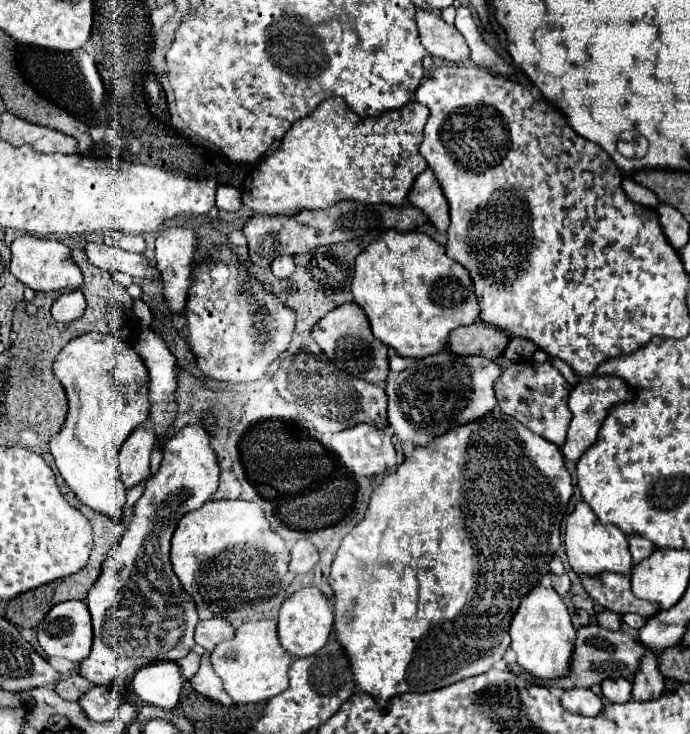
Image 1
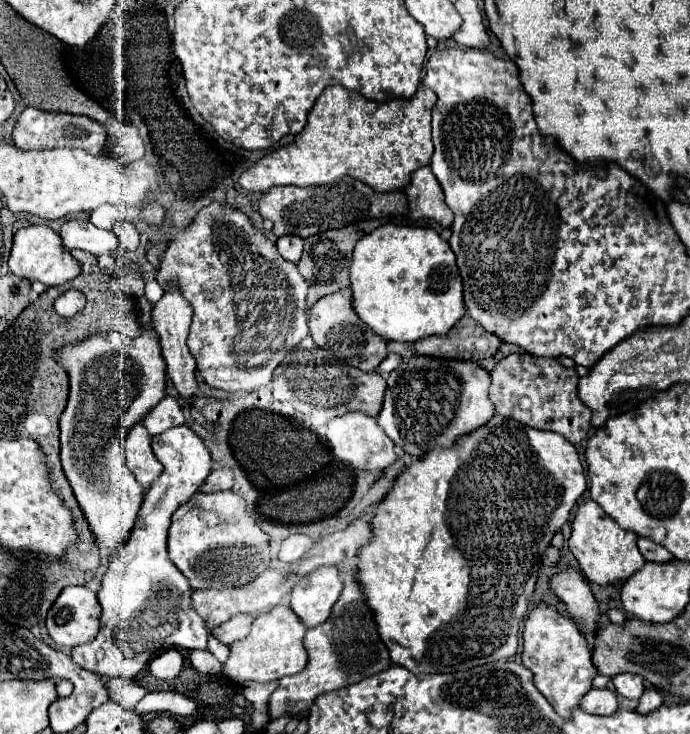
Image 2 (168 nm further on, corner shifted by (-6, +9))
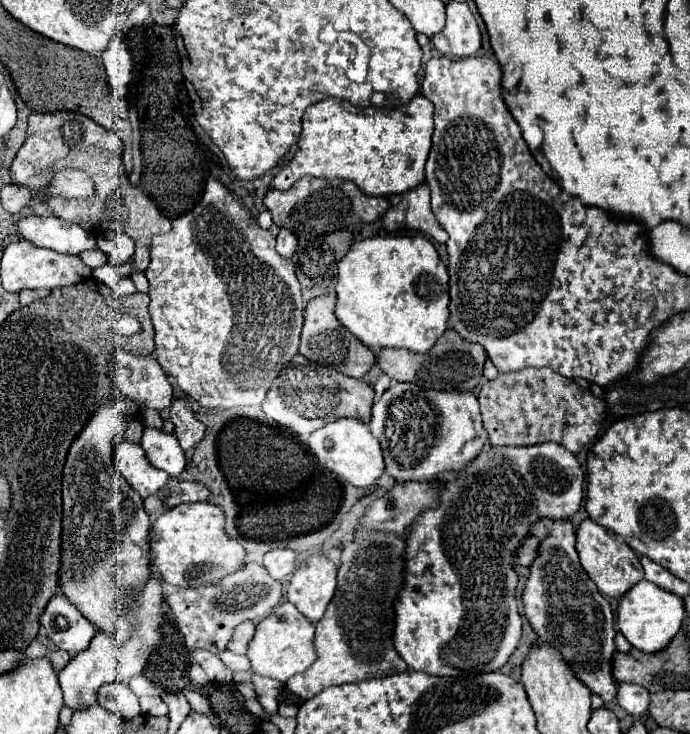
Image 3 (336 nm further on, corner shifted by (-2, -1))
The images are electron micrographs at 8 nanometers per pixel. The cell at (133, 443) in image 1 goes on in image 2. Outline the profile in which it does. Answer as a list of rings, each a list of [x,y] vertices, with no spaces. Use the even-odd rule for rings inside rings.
[[[138,422],[128,432],[124,448],[126,448],[126,460],[128,460],[130,472],[134,474],[138,484],[146,490],[152,484],[152,480],[160,476],[164,468],[152,452],[152,436],[148,434],[142,422]]]

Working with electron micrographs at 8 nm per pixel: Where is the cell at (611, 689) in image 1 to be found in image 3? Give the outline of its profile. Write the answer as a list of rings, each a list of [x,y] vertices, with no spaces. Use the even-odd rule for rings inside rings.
[[[618,684],[618,704],[634,718],[646,714],[650,704],[650,692],[638,684]]]

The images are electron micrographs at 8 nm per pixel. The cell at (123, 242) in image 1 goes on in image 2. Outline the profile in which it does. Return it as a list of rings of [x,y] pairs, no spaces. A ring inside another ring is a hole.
[[[126,220],[114,224],[114,234],[116,234],[120,246],[126,248],[126,250],[136,250],[140,246],[140,238],[138,238],[140,234],[138,234],[138,230],[134,228],[134,224],[130,224]]]

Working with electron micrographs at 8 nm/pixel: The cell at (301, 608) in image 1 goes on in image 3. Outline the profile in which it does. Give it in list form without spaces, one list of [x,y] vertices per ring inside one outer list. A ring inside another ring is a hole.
[[[310,554],[306,556],[298,570],[292,574],[288,584],[288,600],[312,622],[318,622],[328,602],[336,590],[336,572],[334,562],[328,560],[326,554]]]

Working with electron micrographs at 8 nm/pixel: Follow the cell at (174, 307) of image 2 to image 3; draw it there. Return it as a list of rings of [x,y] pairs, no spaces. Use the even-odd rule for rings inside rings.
[[[174,400],[170,408],[170,420],[174,424],[174,436],[178,438],[184,452],[194,450],[204,438],[204,424],[194,418],[188,400]]]

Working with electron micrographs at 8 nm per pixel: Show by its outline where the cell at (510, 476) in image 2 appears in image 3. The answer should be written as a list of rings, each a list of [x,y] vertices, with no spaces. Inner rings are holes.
[[[546,442],[540,446],[486,446],[482,454],[472,460],[462,472],[458,472],[456,480],[452,480],[452,486],[448,494],[444,494],[444,502],[440,504],[440,510],[428,510],[420,522],[412,524],[412,530],[408,534],[408,562],[406,562],[406,588],[400,592],[400,598],[396,600],[396,626],[394,626],[394,646],[398,654],[404,658],[408,668],[426,672],[432,676],[476,676],[482,672],[494,672],[500,670],[512,652],[516,650],[520,642],[522,632],[522,618],[518,614],[518,602],[514,598],[514,590],[518,584],[518,574],[512,568],[512,562],[516,560],[516,548],[520,542],[530,534],[530,524],[538,518],[572,518],[582,502],[584,496],[584,472],[576,460],[576,456],[566,450],[560,444]]]

